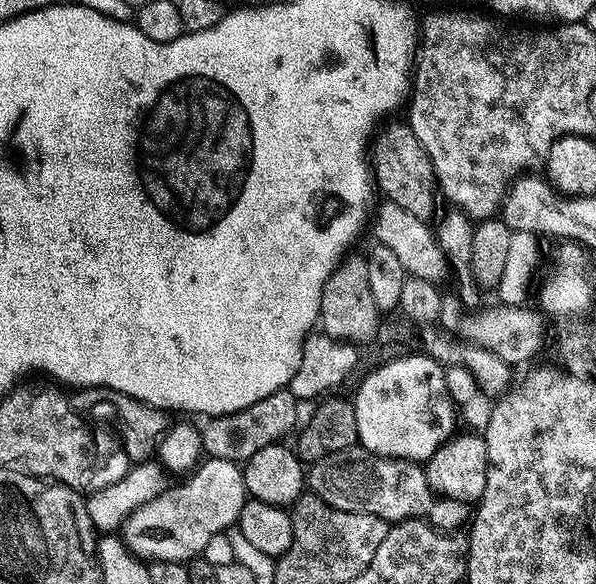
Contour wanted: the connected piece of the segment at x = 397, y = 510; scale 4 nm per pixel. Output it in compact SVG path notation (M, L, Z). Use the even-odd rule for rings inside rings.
M359 445L349 451L330 453L330 457L322 457L311 464L306 471L306 487L334 509L370 513L390 525L402 523L405 519L423 519L441 533L452 533L455 527L466 523L465 504L438 497L435 491L430 490L424 467L419 462L386 459Z

